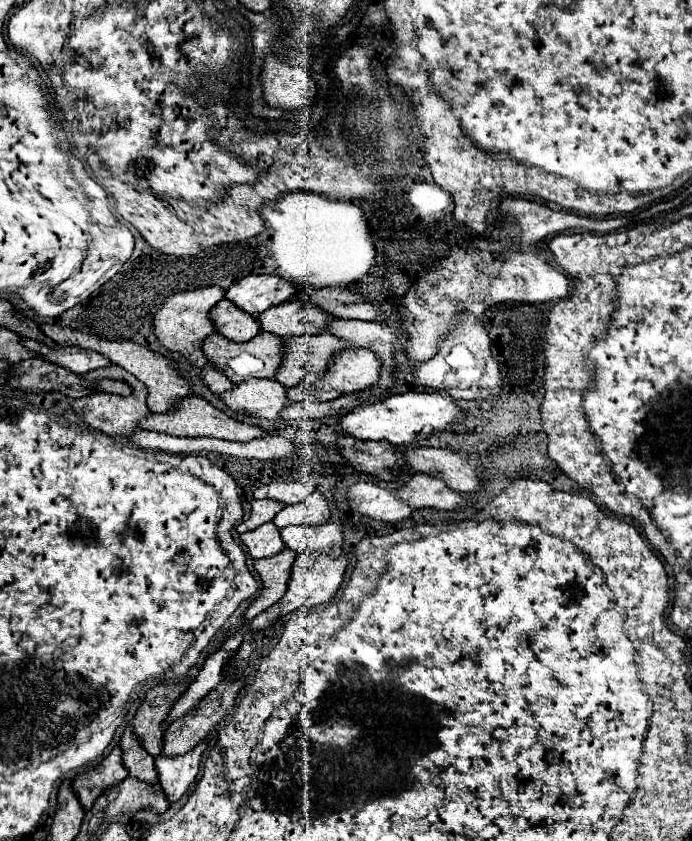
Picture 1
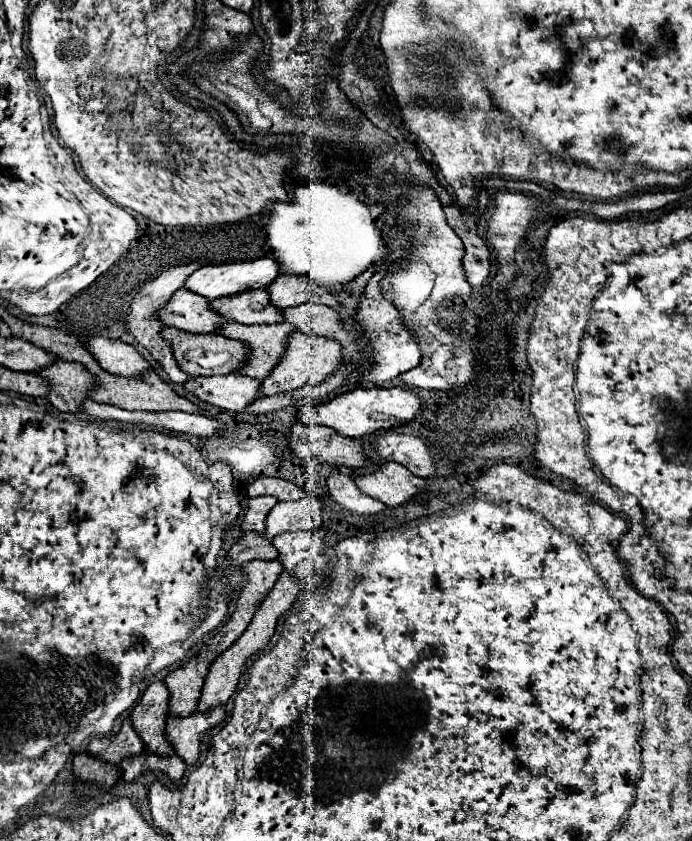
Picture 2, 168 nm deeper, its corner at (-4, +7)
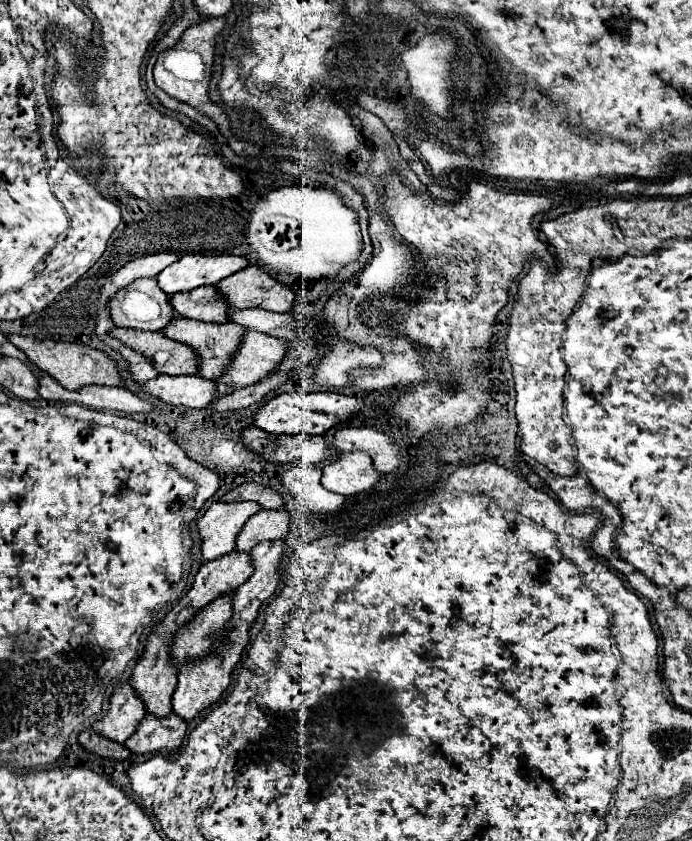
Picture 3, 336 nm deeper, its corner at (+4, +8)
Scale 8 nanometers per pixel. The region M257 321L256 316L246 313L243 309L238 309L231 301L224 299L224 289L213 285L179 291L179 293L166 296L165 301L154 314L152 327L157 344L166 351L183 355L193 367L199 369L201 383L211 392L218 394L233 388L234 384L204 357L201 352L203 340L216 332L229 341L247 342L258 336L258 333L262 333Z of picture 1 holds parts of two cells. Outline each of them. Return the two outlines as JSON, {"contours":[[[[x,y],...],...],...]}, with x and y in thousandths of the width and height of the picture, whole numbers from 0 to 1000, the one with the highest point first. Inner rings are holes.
{"contours":[[[[312,339],[259,346],[259,348],[240,352],[220,379],[227,409],[240,417],[264,422],[279,436],[285,436],[290,446],[290,455],[311,468],[322,467],[338,459],[337,454],[331,453],[327,446],[322,446],[308,433],[303,433],[303,429],[290,419],[290,410],[296,401],[312,395],[308,383],[302,379],[302,372],[322,354],[324,344]]],[[[321,356],[311,361],[302,379],[308,383],[312,396],[337,407],[357,407],[379,396],[370,376],[344,367],[334,358]]]]}

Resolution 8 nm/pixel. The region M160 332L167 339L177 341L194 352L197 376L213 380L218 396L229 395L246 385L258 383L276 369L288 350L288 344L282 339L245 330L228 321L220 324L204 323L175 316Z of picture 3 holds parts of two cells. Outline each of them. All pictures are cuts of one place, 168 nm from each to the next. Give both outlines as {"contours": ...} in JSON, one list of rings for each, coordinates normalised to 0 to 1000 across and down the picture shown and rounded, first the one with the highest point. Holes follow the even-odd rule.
{"contours":[[[[253,376],[244,385],[231,394],[234,400],[244,404],[256,405],[280,419],[285,436],[285,447],[293,451],[308,452],[325,442],[327,434],[331,434],[332,424],[348,408],[348,402],[355,392],[347,386],[334,383],[322,384],[295,384],[293,382],[275,380],[267,377]]],[[[355,392],[348,402],[344,414],[332,424],[331,434],[327,434],[325,442],[312,451],[308,451],[315,471],[331,470],[342,463],[355,460],[355,458],[367,458],[373,455],[377,449],[387,447],[399,436],[410,428],[416,409],[408,403],[399,403],[383,398],[383,396],[373,396]]]]}

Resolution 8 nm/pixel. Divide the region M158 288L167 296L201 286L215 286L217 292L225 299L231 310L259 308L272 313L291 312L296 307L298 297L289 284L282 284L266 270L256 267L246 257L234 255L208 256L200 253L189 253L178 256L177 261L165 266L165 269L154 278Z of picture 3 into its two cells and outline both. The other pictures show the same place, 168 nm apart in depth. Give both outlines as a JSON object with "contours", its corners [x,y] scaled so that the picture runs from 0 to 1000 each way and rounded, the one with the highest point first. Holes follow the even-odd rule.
{"contours":[[[[273,301],[257,304],[256,310],[238,316],[224,328],[228,342],[241,352],[290,340],[309,340],[314,334],[358,317],[363,310],[338,303],[301,304]]],[[[360,314],[358,317],[347,320],[334,327],[314,334],[311,344],[325,356],[334,369],[374,366],[393,372],[421,371],[428,365],[431,353],[418,338],[408,338],[397,333],[396,328],[386,326],[384,321]]]]}

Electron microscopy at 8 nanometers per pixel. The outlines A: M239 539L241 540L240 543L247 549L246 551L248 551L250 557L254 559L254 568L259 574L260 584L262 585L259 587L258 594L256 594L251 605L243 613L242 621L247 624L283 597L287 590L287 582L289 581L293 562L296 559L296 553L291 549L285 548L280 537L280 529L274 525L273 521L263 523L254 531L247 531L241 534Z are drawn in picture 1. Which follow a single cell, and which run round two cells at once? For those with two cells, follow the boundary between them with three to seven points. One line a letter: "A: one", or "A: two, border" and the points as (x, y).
A: two, border (285, 548), (277, 554), (254, 560)

